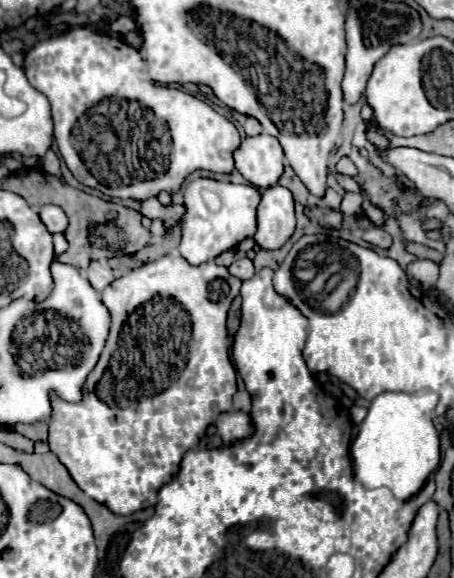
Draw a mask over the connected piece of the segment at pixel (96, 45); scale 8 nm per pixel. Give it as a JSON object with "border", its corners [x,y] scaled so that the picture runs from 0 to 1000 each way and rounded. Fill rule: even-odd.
{"border":[[[165,47],[81,74],[55,95],[59,99],[51,112],[55,130],[64,144],[81,157],[90,157],[112,178],[117,240],[161,306],[174,317],[222,330],[227,337],[315,348],[333,337],[346,337],[350,330],[368,330],[368,334],[394,330],[407,306],[434,292],[456,292],[478,299],[513,296],[518,289],[513,258],[522,258],[531,244],[518,216],[478,192],[469,192],[456,178],[438,175],[434,168],[399,154],[355,151],[328,137],[315,137],[311,99],[297,88],[280,92],[280,85],[293,81],[284,81],[275,71],[258,64],[227,61],[192,47]],[[324,185],[333,185],[333,192],[341,196],[333,206],[319,202],[324,196],[297,199],[297,192],[324,192]]]}

